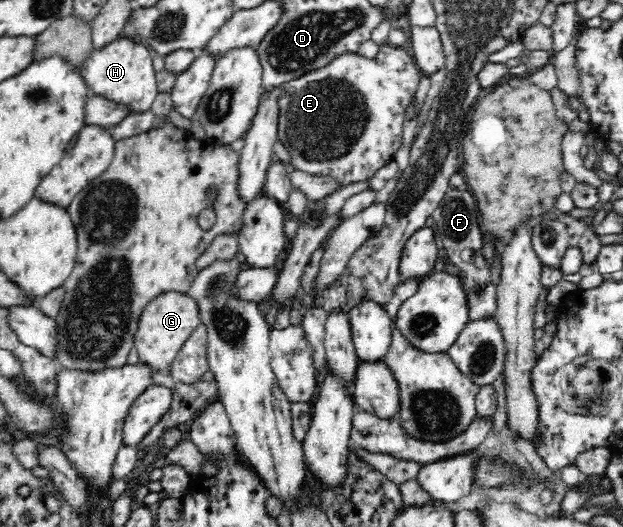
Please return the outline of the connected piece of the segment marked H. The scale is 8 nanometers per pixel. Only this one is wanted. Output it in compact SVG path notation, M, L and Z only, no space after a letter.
M118 36L107 45L94 48L89 57L81 65L81 73L88 81L93 94L117 101L131 107L133 113L151 108L157 97L157 81L153 69L153 52L144 42L133 38Z

